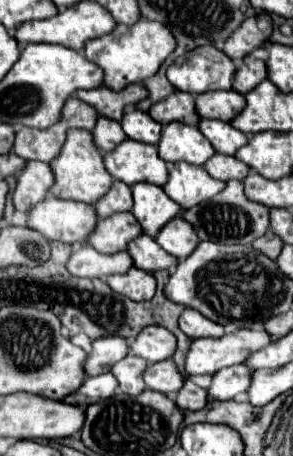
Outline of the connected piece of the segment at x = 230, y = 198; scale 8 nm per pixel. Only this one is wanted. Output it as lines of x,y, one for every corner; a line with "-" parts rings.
230,180
218,196
186,210
182,218
194,226
200,240
214,240
220,244
252,244
258,236
264,236
270,230
270,208
248,200
244,186
238,180

